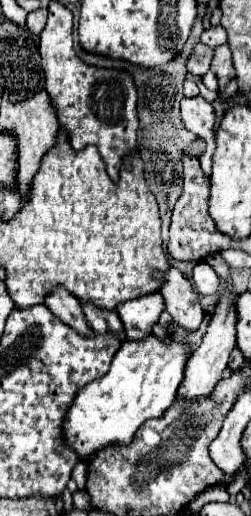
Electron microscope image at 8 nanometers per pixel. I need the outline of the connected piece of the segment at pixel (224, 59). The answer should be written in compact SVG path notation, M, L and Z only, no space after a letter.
M221 44L215 48L215 56L211 62L211 70L217 74L219 90L225 90L225 86L235 78L235 68L231 60L231 50L227 44Z

